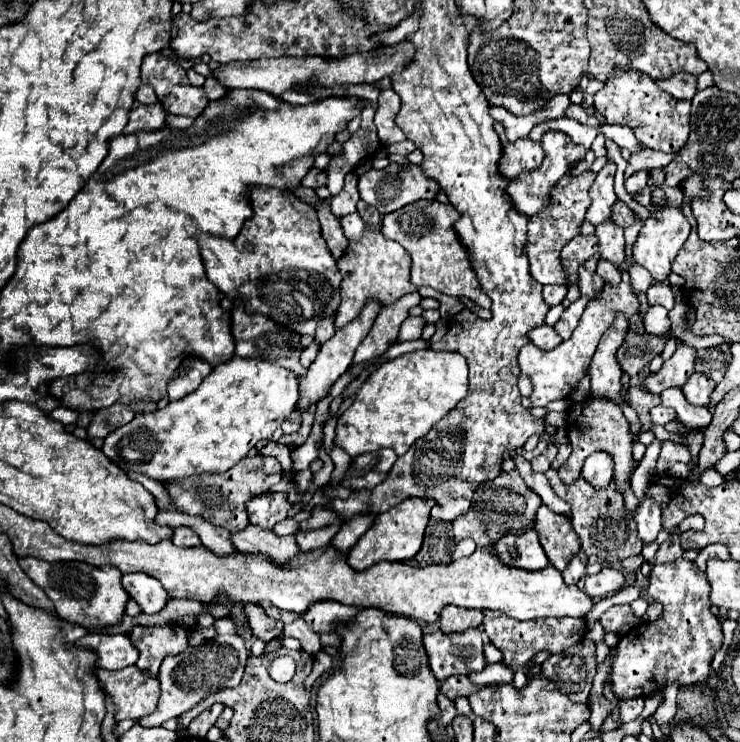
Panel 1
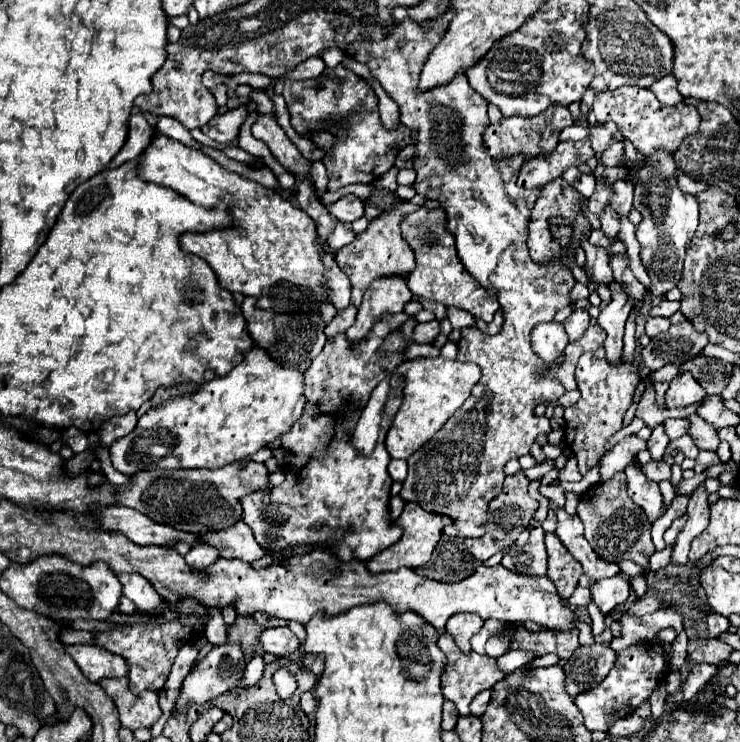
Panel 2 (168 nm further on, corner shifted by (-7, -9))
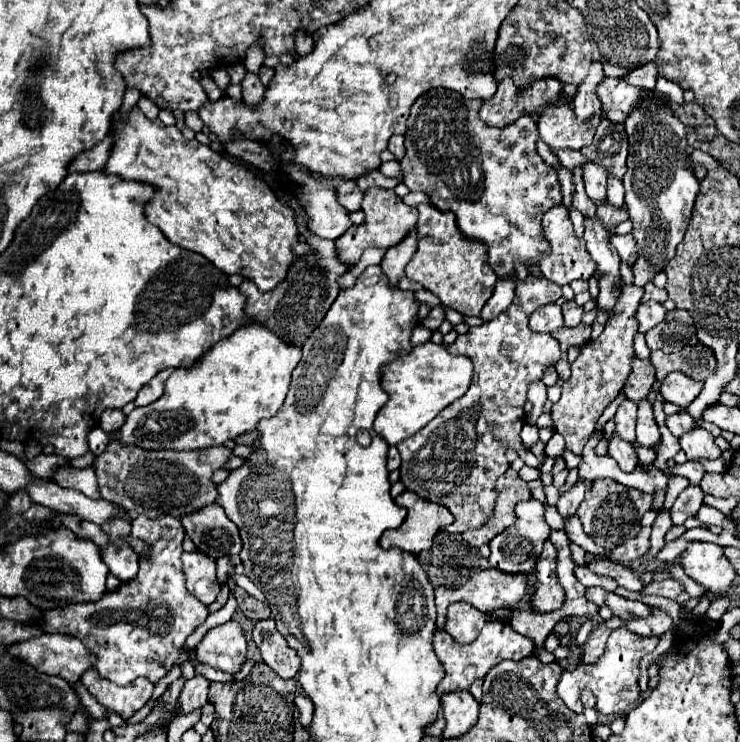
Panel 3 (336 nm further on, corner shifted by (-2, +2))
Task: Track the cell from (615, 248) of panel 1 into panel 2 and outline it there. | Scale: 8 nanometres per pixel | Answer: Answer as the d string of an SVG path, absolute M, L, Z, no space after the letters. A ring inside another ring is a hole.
M608 206L604 210L604 216L600 216L600 222L602 222L602 232L610 238L610 240L616 240L618 234L620 234L620 216Z

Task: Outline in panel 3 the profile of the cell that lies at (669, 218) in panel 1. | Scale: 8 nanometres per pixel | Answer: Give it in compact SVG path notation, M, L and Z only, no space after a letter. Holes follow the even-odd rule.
M655 93L653 97L641 99L635 105L635 109L627 115L625 131L629 137L627 173L623 177L625 205L633 223L633 237L639 247L637 261L631 265L631 271L633 271L633 283L639 287L645 287L649 281L653 281L653 277L659 271L663 271L663 265L667 265L667 261L671 261L671 257L675 255L675 247L683 241L687 221L691 219L691 209L699 193L699 181L685 165L685 149L687 149L685 125L675 117L669 97Z

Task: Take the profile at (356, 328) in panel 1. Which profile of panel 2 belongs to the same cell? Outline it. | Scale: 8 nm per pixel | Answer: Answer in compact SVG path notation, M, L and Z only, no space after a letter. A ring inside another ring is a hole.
M392 276L388 280L374 280L368 292L364 294L354 326L346 330L346 338L352 344L362 342L372 332L372 326L376 324L376 320L380 320L380 316L402 312L404 304L410 298L412 298L412 292L408 290L404 278Z

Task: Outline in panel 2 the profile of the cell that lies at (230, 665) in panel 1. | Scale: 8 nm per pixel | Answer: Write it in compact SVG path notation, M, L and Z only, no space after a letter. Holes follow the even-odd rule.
M222 644L222 646L214 646L184 678L182 686L178 688L178 700L176 706L172 710L172 716L178 722L186 722L186 714L188 708L194 704L208 704L212 700L216 700L218 696L222 696L224 692L236 690L240 680L244 678L244 668L246 668L246 660L244 654L240 650L238 644Z

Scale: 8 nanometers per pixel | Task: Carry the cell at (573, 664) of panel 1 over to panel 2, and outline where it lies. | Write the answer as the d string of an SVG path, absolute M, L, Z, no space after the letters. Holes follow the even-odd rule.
M590 644L580 646L564 664L566 692L570 698L596 688L612 670L616 654L610 646Z

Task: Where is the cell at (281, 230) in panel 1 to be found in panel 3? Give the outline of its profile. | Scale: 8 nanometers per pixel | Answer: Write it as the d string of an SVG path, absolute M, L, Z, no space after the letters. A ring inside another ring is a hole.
M137 105L125 115L125 119L111 121L111 135L113 147L103 171L119 175L125 181L139 181L155 187L155 197L145 203L145 217L149 223L159 227L173 245L201 253L225 275L239 273L245 279L251 279L263 293L271 291L279 281L283 281L289 265L295 259L291 247L297 243L299 231L293 209L281 205L261 179L215 153L211 147L201 145L195 139L185 139L175 125L167 127L159 119L147 119Z

